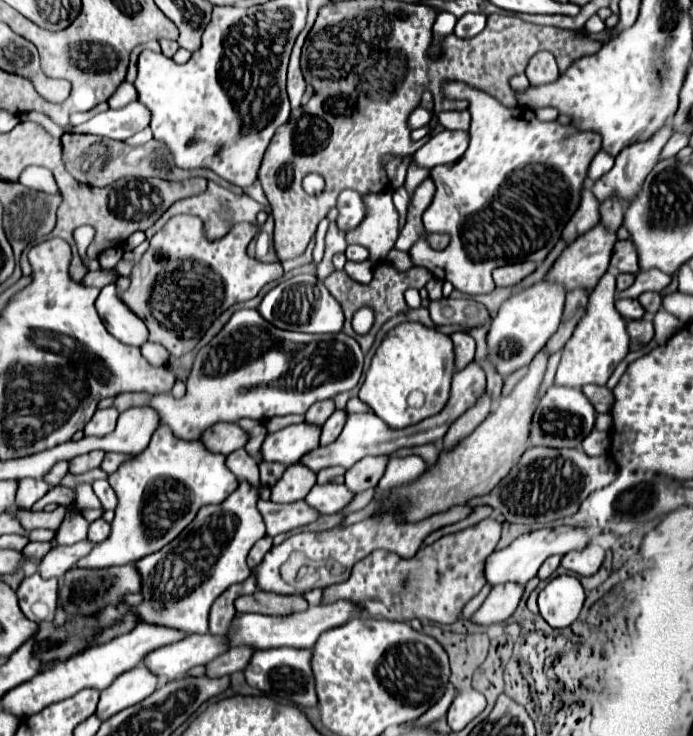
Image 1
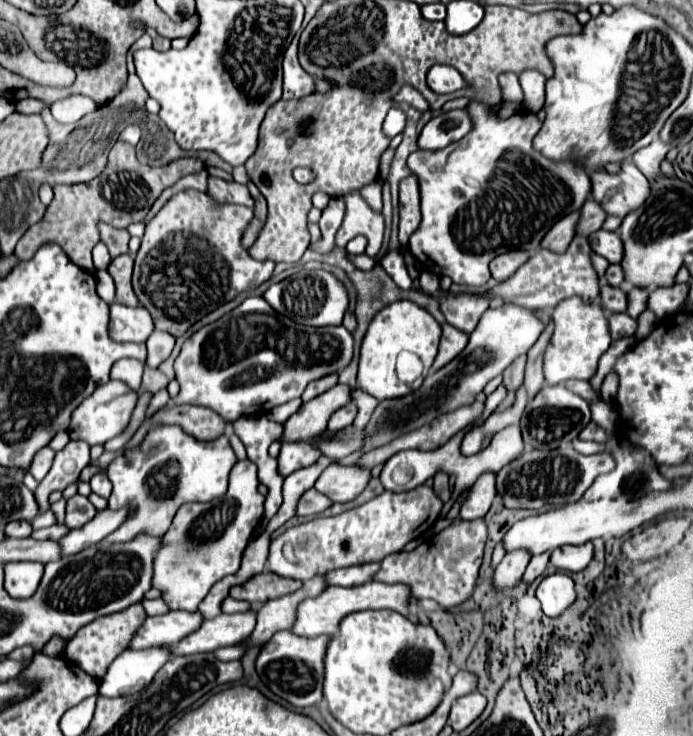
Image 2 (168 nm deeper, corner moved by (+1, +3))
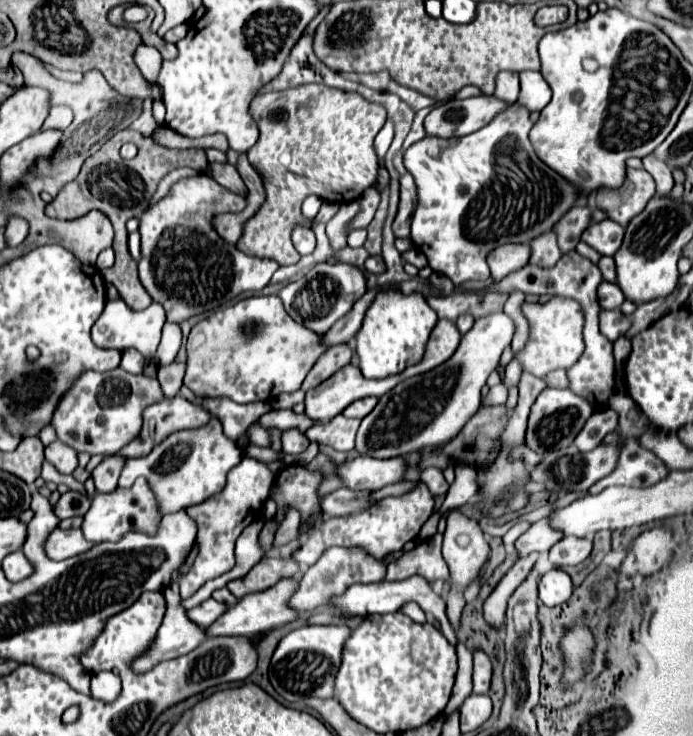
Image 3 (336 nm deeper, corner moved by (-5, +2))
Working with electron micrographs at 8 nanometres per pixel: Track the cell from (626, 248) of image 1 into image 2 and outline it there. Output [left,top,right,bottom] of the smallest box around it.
[589,230,623,264]

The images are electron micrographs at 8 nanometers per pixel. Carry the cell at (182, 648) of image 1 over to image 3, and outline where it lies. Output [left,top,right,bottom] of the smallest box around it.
[205,575,299,637]

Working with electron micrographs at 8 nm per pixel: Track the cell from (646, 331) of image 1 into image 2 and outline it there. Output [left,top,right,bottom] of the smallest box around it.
[607,312,637,340]

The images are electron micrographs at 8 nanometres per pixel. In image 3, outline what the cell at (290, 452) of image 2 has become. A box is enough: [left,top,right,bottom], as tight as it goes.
[281,429,309,455]

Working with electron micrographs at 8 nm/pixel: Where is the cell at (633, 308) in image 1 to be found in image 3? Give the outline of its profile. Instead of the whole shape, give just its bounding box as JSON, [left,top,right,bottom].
[597,281,625,309]

